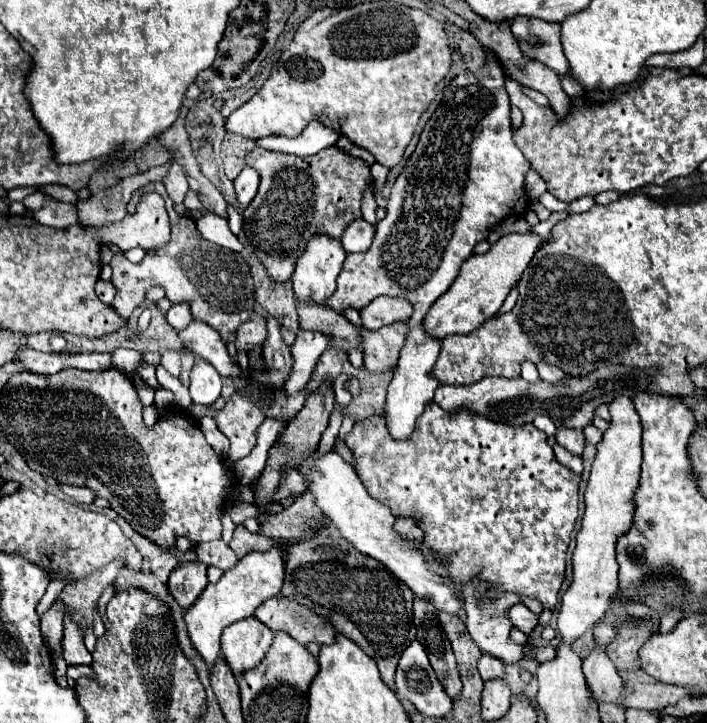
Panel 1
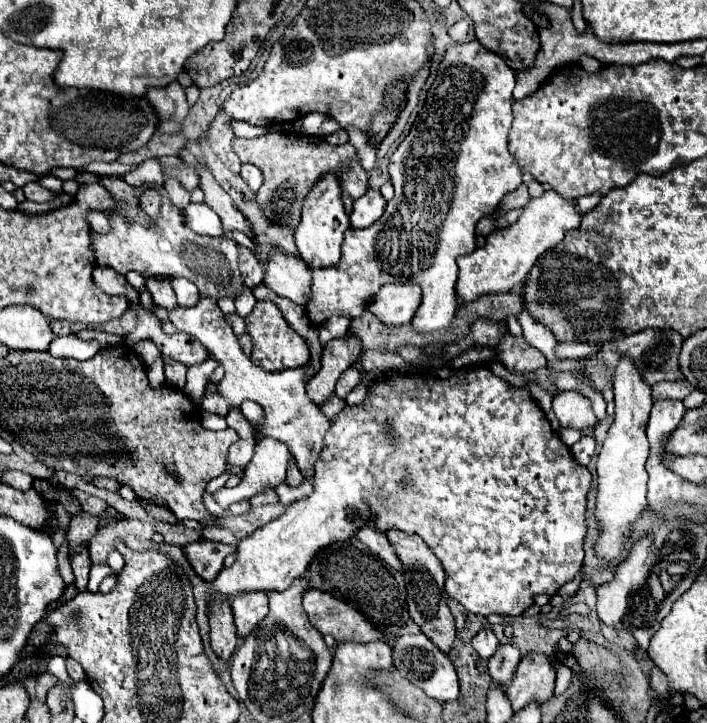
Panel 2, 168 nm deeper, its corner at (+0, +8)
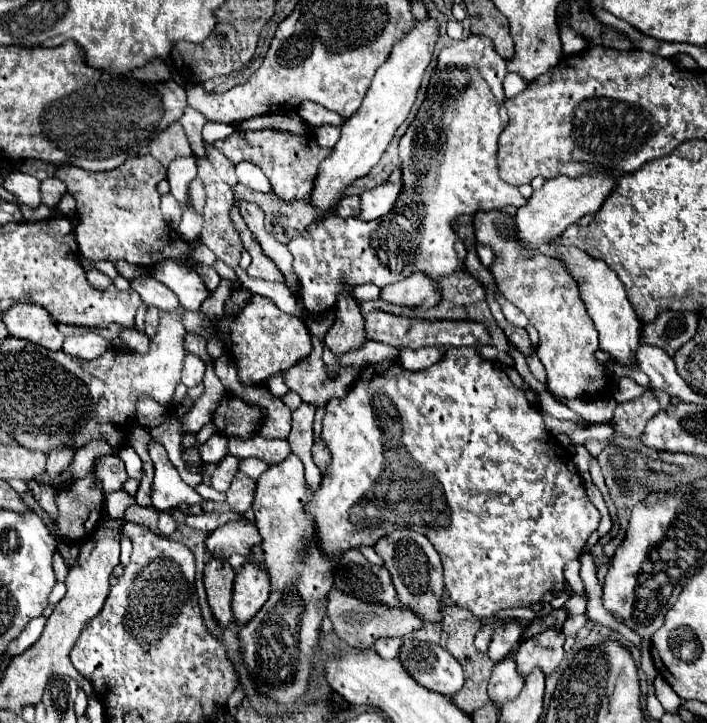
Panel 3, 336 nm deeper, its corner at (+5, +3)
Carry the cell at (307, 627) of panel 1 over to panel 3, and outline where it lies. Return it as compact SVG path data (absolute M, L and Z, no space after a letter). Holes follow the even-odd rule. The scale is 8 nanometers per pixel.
M332 589L328 593L328 617L334 623L334 633L344 643L348 643L350 647L356 647L356 649L372 647L378 637L404 637L424 625L422 617L418 617L406 605L396 605L394 609L390 609L388 605L374 605L368 601L360 601L356 597L336 591L336 589Z

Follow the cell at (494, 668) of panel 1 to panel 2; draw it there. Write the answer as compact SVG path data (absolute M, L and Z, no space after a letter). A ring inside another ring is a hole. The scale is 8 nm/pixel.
M483 628L475 638L473 638L473 648L477 650L477 654L483 660L489 660L489 656L493 656L497 652L499 640L495 638L495 634L491 632L491 628Z

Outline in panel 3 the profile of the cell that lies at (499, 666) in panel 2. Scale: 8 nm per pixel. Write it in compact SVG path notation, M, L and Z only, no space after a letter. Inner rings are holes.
M508 621L500 627L496 627L492 633L490 649L488 649L490 659L496 663L508 659L516 647L516 643L520 641L520 637L522 637L522 627L518 621Z

